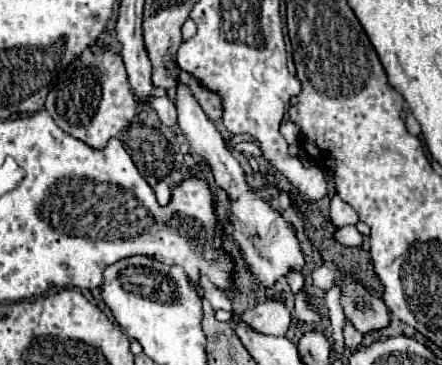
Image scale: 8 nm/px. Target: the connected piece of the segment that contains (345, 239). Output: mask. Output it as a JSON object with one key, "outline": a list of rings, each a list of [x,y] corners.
{"outline":[[[346,225],[346,227],[338,227],[334,231],[334,239],[340,243],[340,245],[346,245],[346,247],[360,247],[362,245],[362,235],[358,233],[358,229],[354,225]]]}

